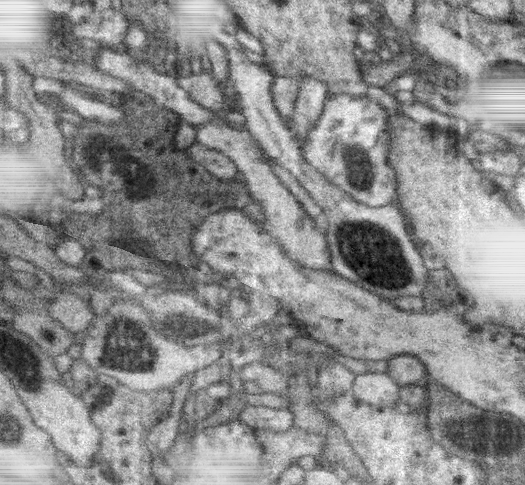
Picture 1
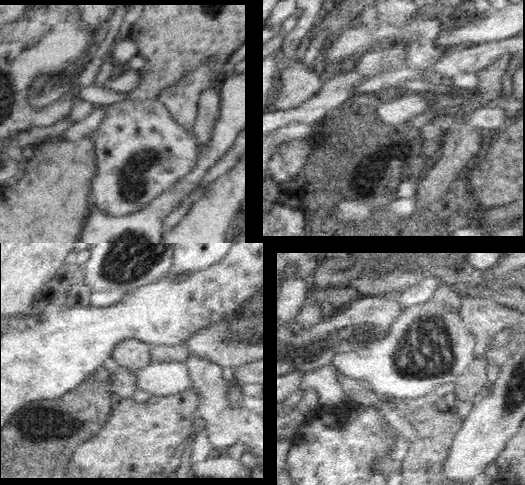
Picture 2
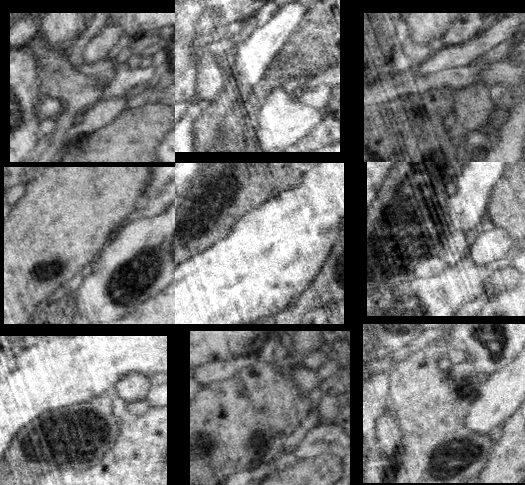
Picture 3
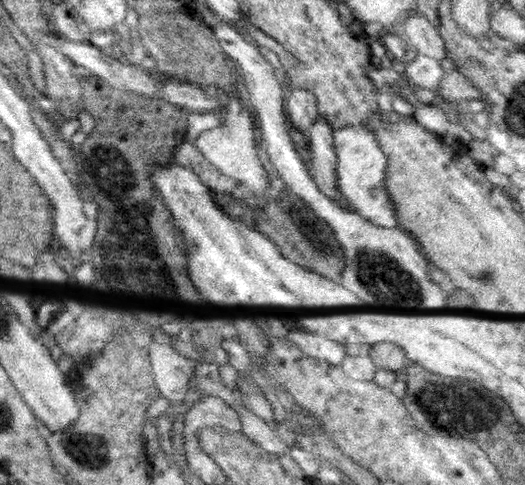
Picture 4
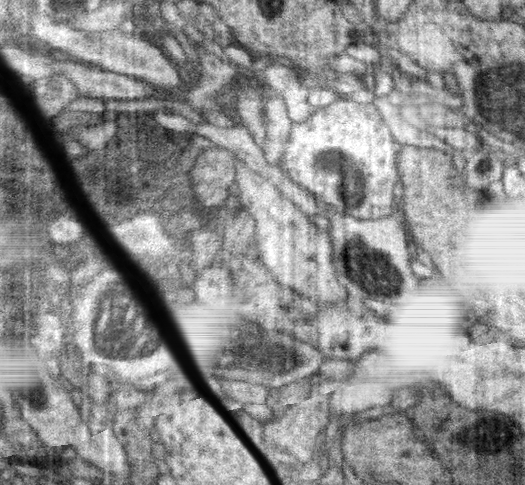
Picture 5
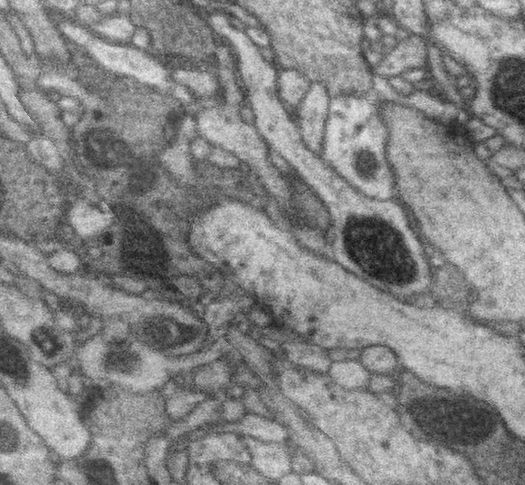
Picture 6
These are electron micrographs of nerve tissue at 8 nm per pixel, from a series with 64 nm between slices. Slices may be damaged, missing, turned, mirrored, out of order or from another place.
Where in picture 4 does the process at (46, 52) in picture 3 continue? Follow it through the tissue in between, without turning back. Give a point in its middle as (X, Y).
(457, 87)

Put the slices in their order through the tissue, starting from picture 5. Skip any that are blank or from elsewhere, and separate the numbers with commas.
5, 2, 1, 6, 4, 3

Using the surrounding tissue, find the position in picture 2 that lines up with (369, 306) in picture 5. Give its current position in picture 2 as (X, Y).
(135, 290)

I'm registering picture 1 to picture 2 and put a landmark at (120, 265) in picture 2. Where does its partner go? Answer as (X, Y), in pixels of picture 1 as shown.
(390, 269)

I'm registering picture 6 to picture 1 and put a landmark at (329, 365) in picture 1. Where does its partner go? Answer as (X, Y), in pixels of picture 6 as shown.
(305, 352)

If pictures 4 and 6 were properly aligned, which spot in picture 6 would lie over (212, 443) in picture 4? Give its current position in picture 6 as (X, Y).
(219, 473)

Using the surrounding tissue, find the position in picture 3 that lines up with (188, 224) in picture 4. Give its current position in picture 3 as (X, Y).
(328, 206)

